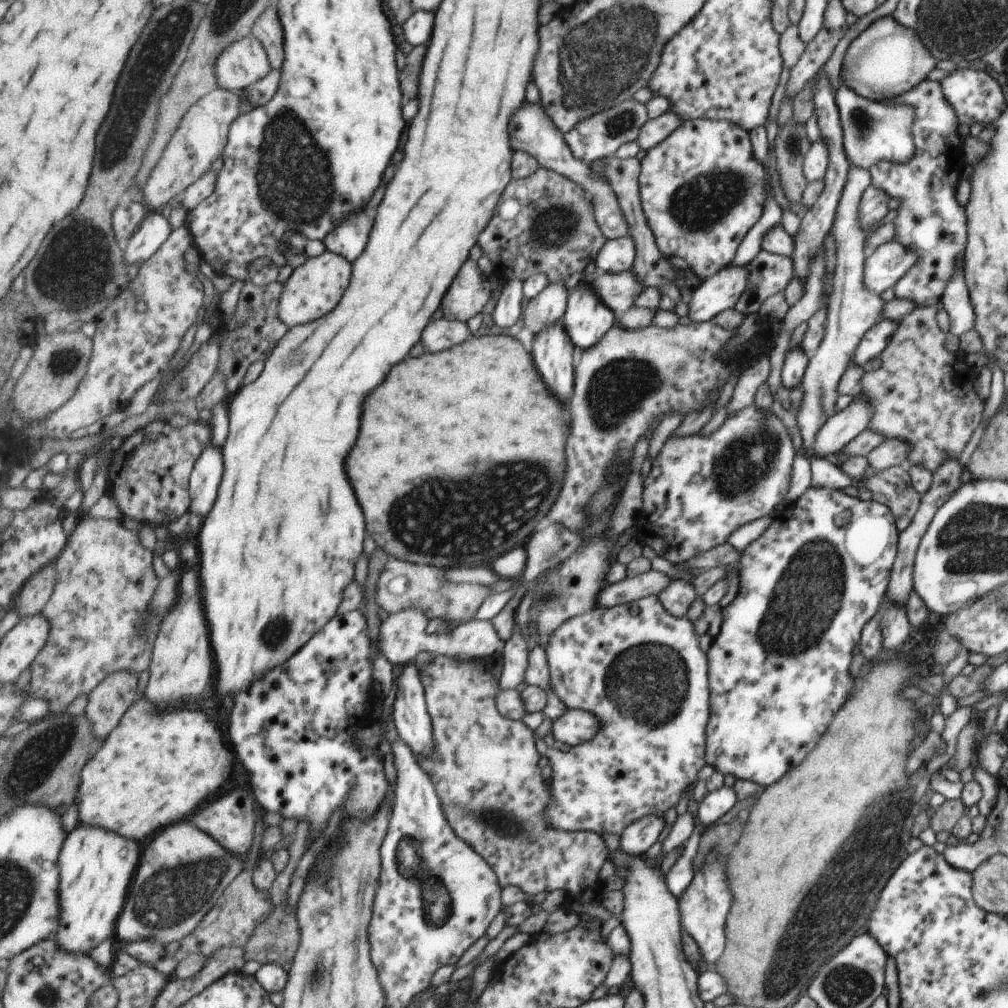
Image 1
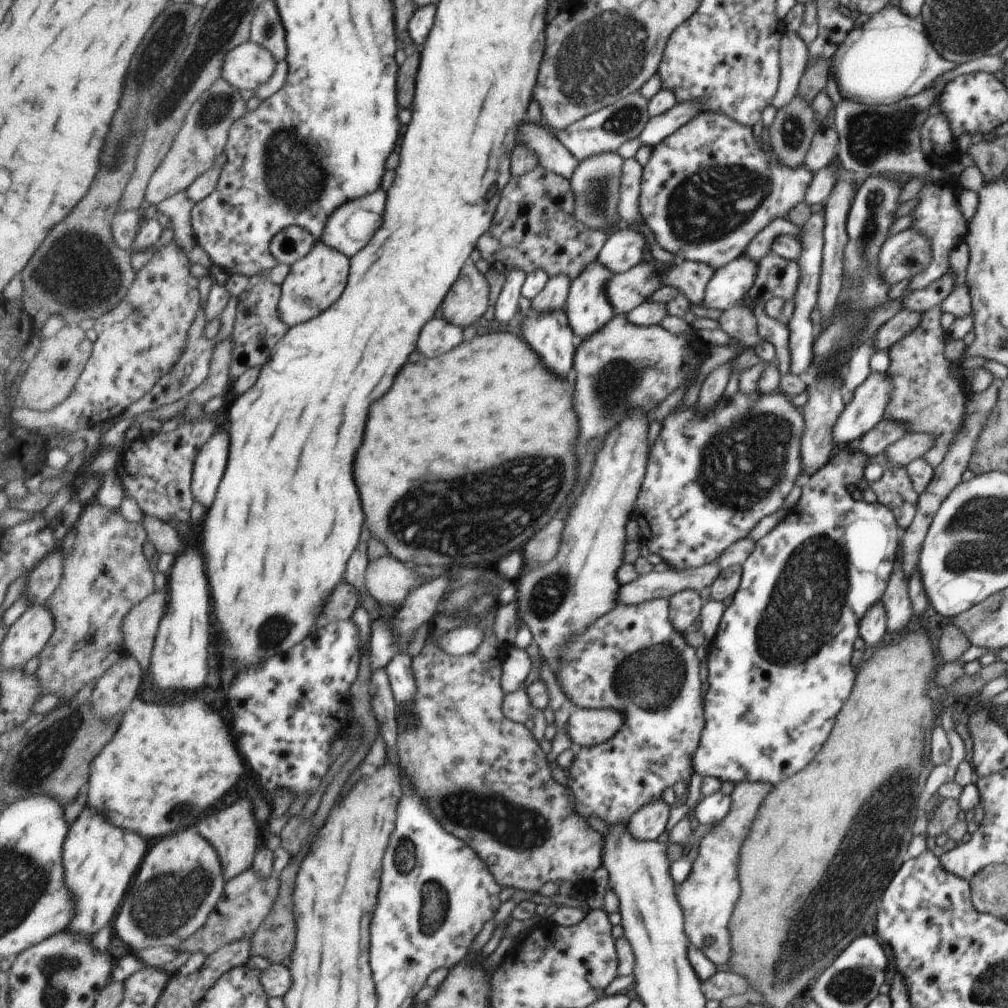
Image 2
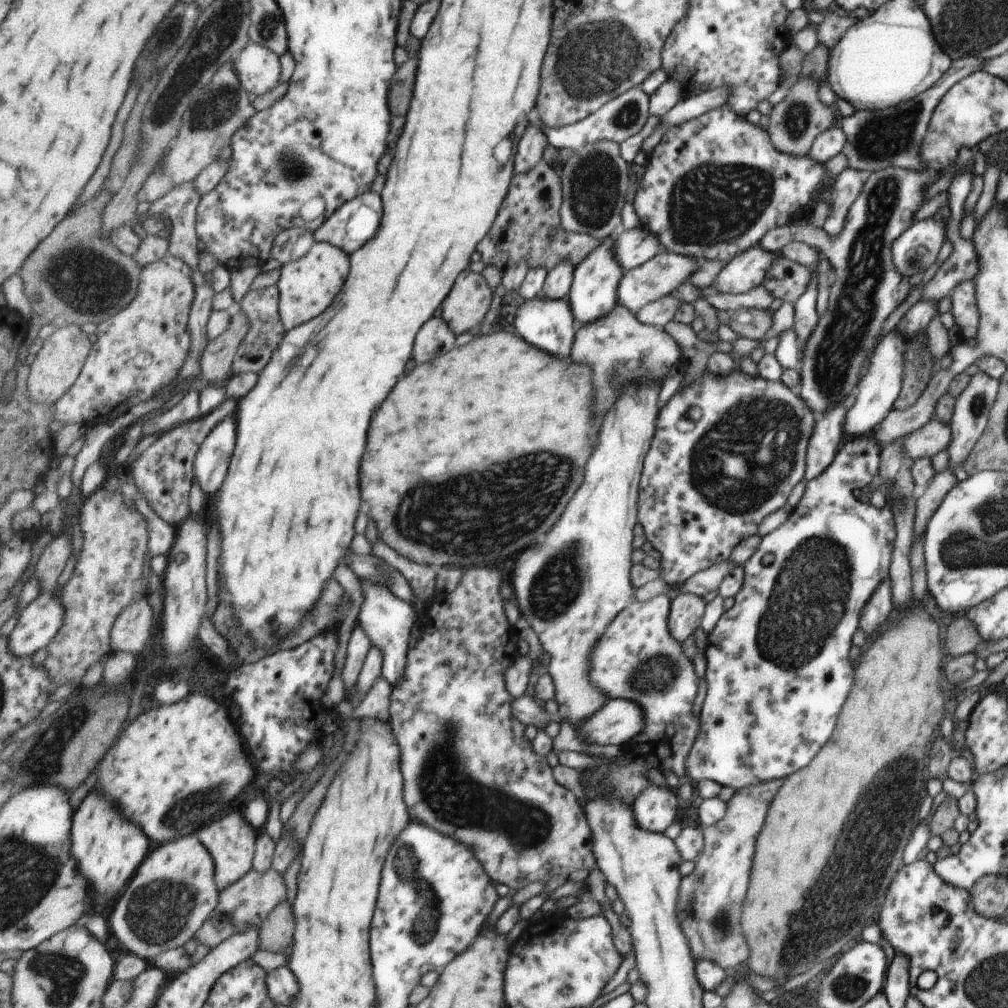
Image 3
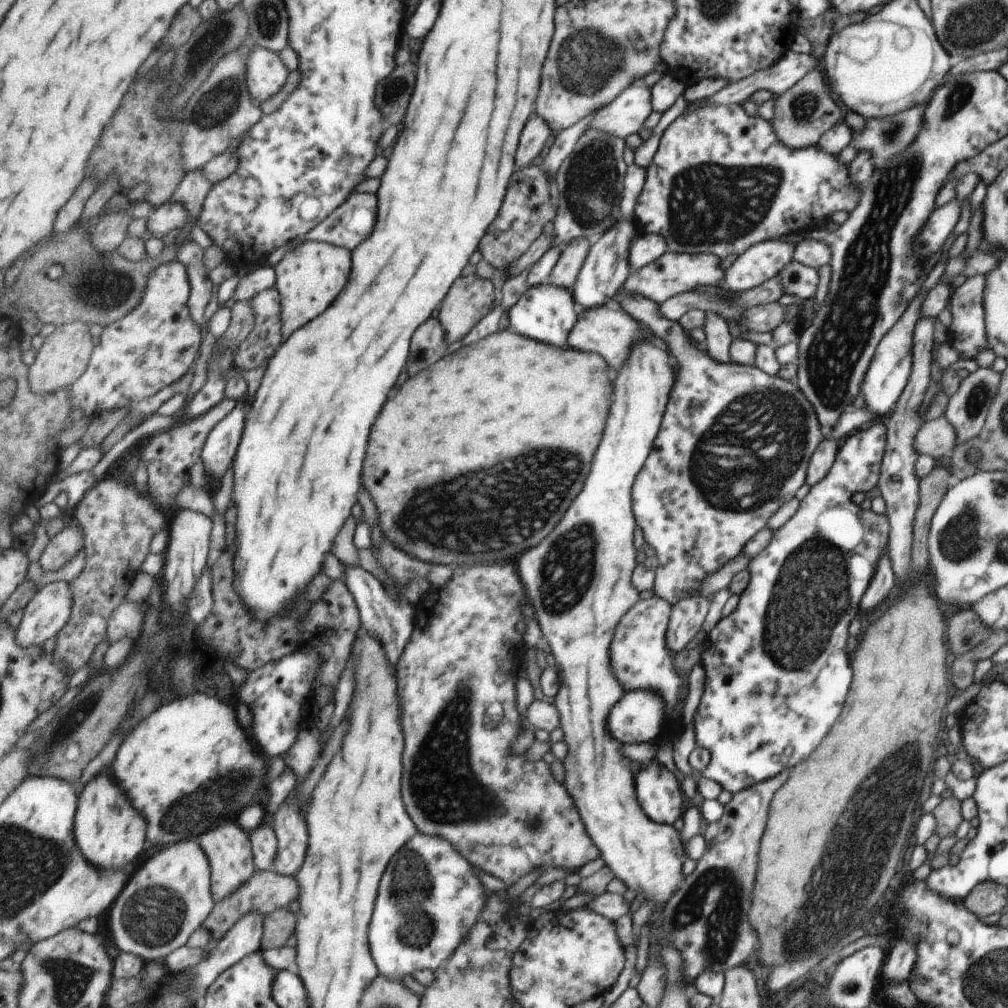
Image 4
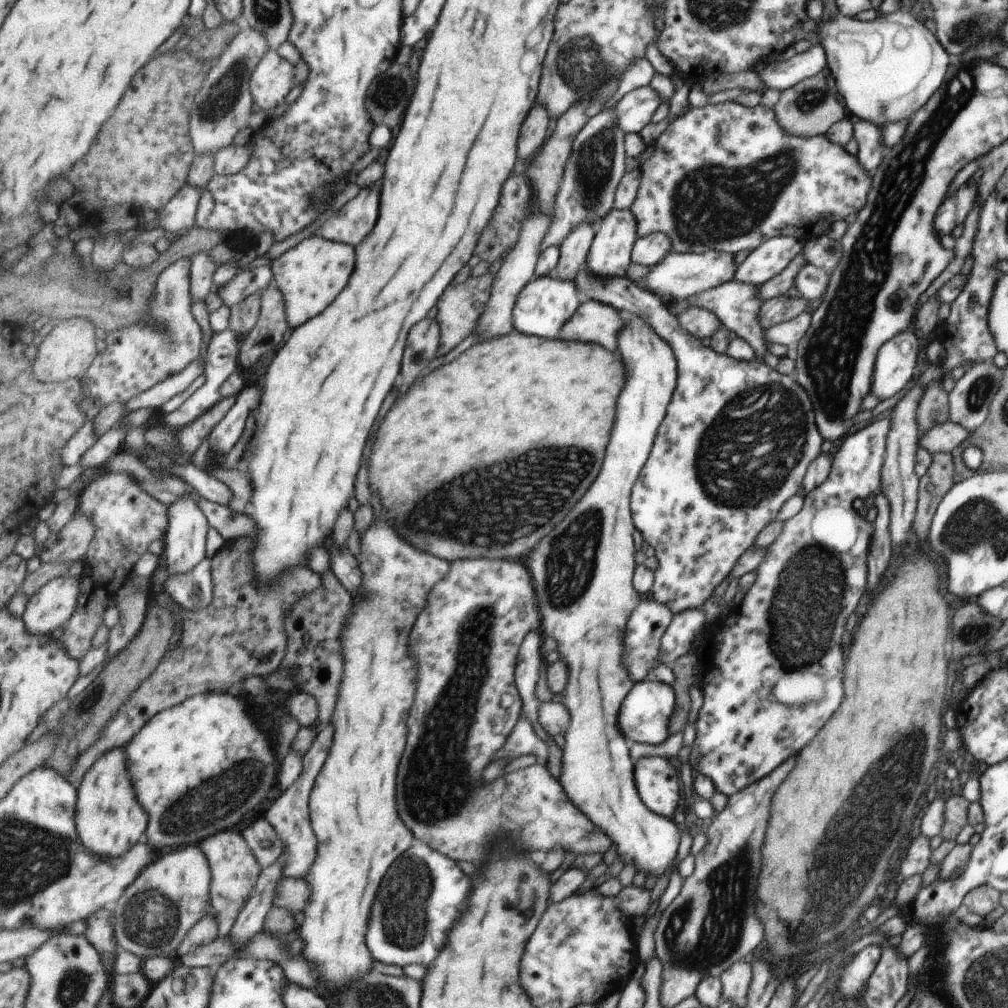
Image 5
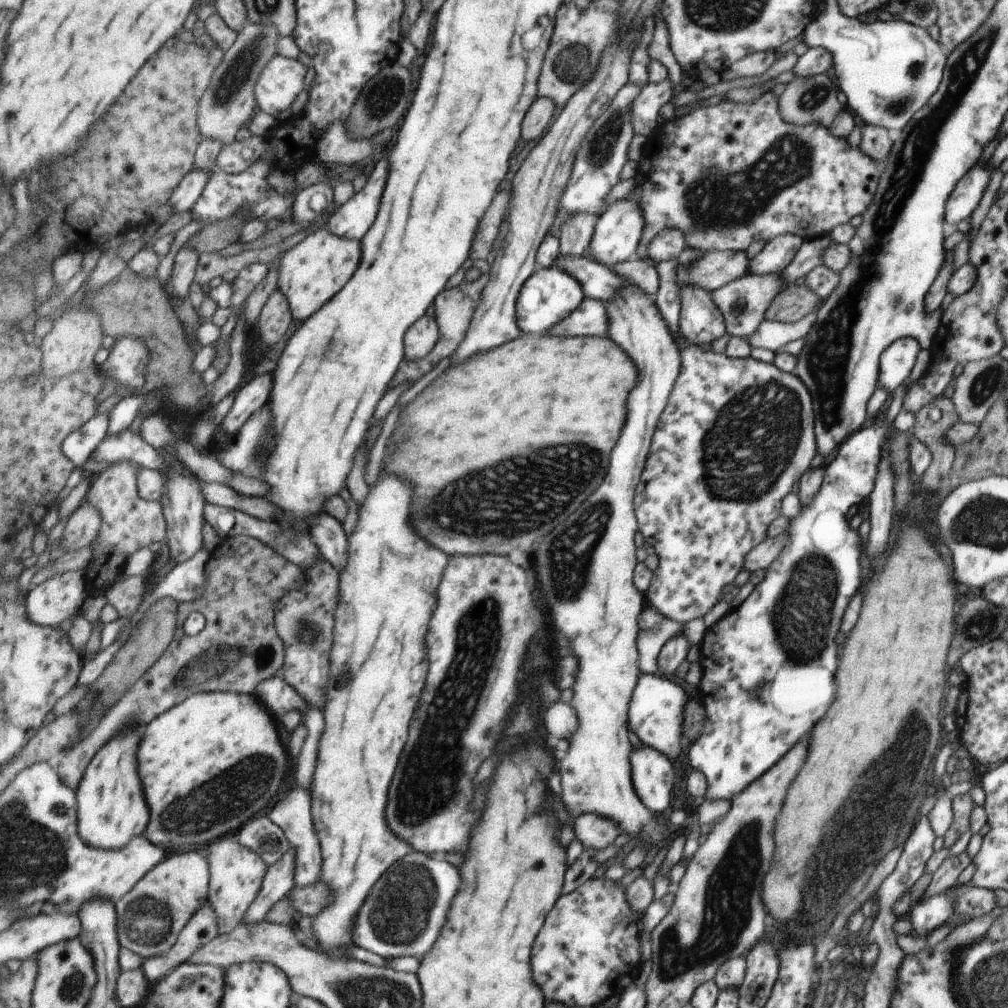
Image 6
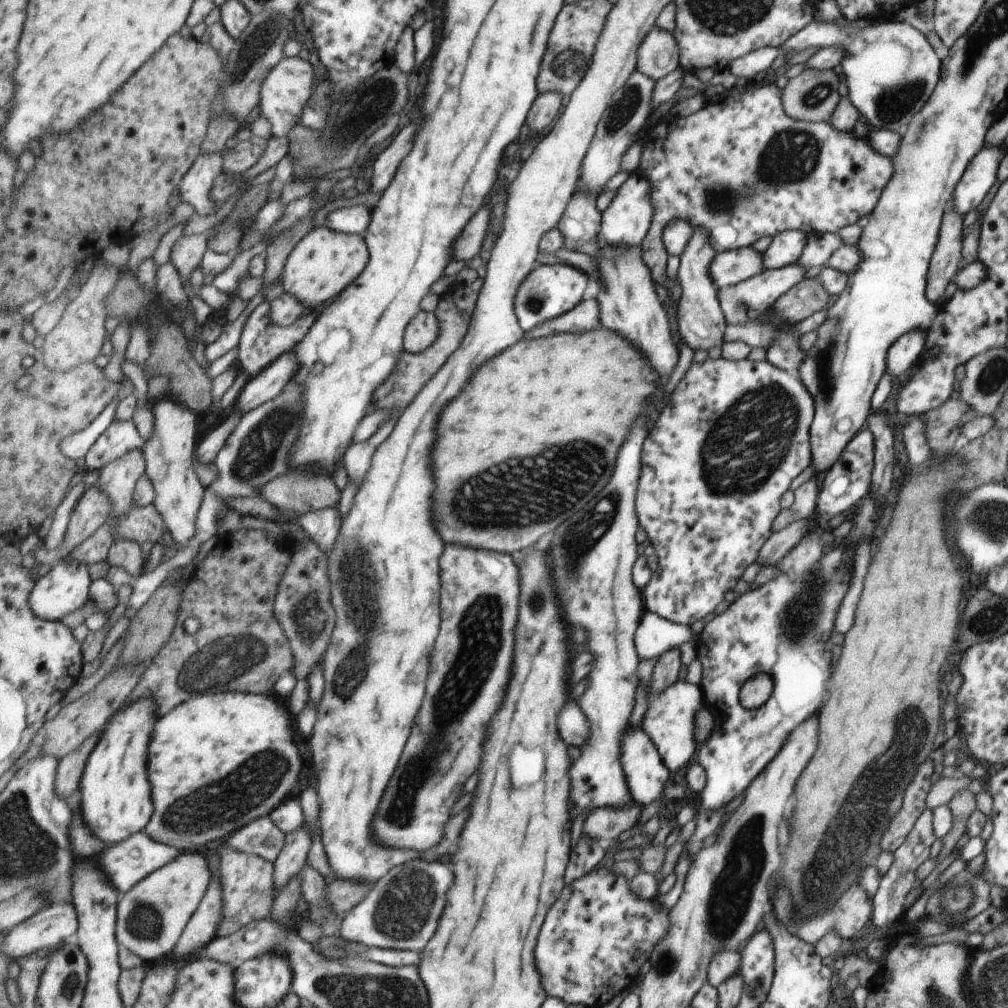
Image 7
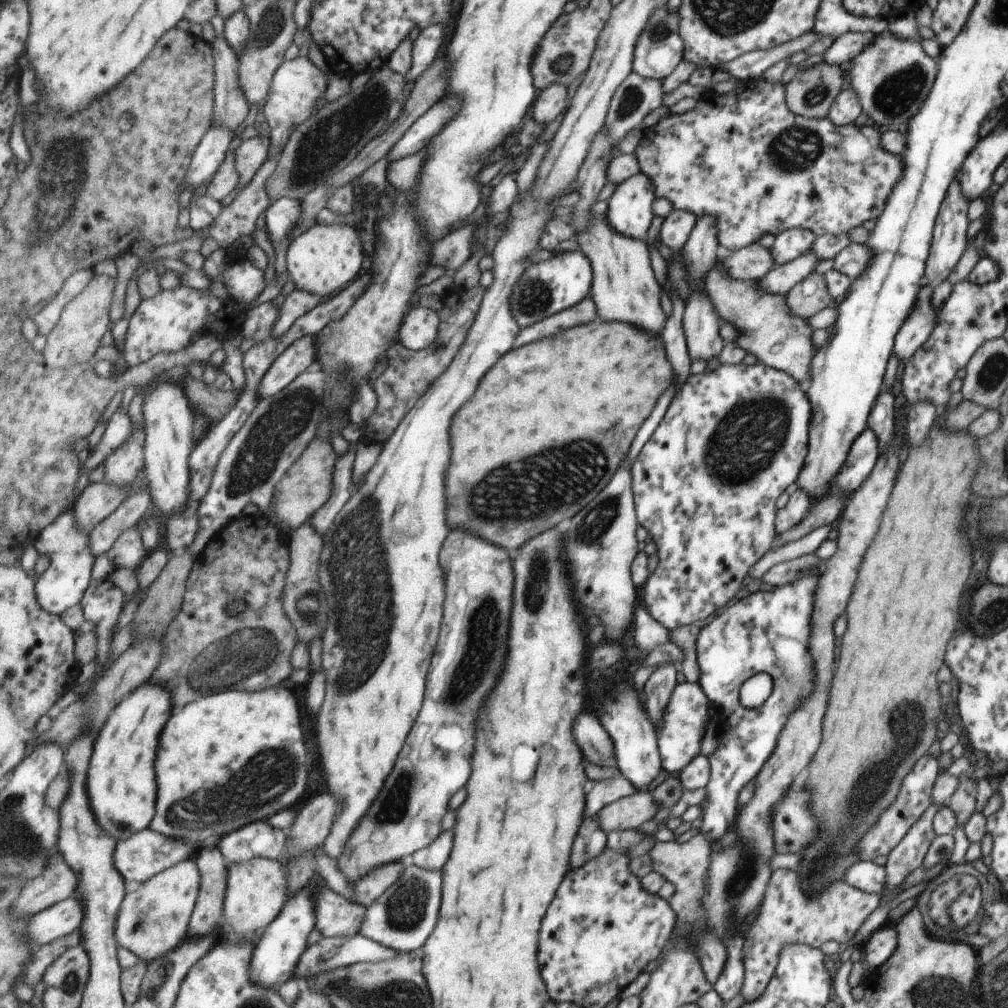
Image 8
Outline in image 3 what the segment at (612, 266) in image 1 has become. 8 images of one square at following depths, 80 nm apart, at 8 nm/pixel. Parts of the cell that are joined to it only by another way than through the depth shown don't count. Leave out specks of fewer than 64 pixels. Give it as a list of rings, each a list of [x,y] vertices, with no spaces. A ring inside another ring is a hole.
[[[639,227],[631,230],[620,229],[617,236],[611,238],[610,245],[614,248],[623,272],[647,262],[662,250],[657,236]]]

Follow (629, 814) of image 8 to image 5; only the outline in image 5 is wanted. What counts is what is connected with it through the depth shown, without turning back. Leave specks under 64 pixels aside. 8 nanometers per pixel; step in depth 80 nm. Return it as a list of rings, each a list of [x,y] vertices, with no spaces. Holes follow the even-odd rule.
[[[481,558],[481,560],[459,560],[451,564],[449,574],[439,582],[439,586],[435,586],[435,594],[431,594],[431,606],[427,606],[427,612],[421,614],[413,636],[411,636],[411,646],[419,658],[419,672],[421,682],[419,682],[419,692],[417,692],[417,700],[409,718],[409,730],[411,730],[411,738],[407,742],[407,758],[403,758],[403,822],[407,822],[407,826],[411,826],[411,830],[415,830],[415,838],[417,842],[431,842],[431,846],[435,846],[435,850],[443,850],[443,854],[451,854],[451,858],[459,858],[459,860],[467,860],[473,864],[481,864],[489,852],[489,844],[497,838],[505,838],[511,836],[513,840],[517,840],[519,848],[527,848],[527,850],[537,850],[537,840],[555,840],[555,844],[563,844],[563,848],[567,852],[577,852],[577,854],[595,854],[595,852],[607,852],[613,846],[613,840],[601,832],[565,794],[563,786],[545,770],[539,768],[537,764],[513,774],[507,774],[501,784],[501,796],[497,798],[493,792],[493,786],[497,786],[499,782],[493,782],[489,786],[481,784],[479,786],[479,772],[483,772],[489,764],[489,760],[495,756],[495,750],[501,750],[501,746],[507,742],[509,734],[513,732],[515,724],[521,718],[521,710],[523,710],[523,700],[521,694],[517,690],[515,684],[515,670],[519,664],[519,650],[521,644],[525,642],[527,634],[533,630],[541,628],[541,612],[537,606],[537,596],[535,596],[534,580],[532,574],[521,566],[519,562],[511,562],[511,560],[495,560],[495,558]]]

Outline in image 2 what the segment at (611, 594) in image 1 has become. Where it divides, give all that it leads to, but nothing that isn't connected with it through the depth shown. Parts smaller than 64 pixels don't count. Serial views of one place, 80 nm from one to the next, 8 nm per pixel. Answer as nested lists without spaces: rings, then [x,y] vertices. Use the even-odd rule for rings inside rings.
[[[713,563],[681,573],[662,566],[654,568],[650,573],[637,576],[630,583],[620,586],[620,604],[634,605],[653,599],[670,599],[674,594],[686,590],[699,594],[705,586],[710,586],[720,570]]]

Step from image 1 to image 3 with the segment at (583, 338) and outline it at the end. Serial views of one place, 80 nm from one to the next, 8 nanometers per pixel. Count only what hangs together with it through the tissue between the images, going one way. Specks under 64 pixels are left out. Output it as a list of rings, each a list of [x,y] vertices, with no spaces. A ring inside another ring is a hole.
[[[617,233],[607,238],[585,261],[581,261],[574,272],[574,281],[569,302],[571,303],[577,322],[581,326],[607,316],[615,310],[616,304],[619,302],[619,281],[622,280],[624,272],[622,267],[619,266],[614,248],[610,245],[613,236],[617,236]]]

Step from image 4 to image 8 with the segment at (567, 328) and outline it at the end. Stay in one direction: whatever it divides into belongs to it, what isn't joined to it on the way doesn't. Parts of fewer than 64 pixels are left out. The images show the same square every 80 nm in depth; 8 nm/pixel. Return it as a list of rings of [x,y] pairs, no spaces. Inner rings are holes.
[[[579,248],[553,255],[546,261],[531,263],[512,292],[511,307],[521,329],[544,321],[575,306],[589,294],[594,282],[594,267]]]

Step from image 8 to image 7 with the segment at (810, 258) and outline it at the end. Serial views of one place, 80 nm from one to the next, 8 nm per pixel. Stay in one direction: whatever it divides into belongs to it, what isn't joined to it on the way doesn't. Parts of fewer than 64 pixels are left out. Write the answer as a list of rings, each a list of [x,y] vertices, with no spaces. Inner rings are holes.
[[[794,263],[778,269],[765,269],[745,281],[731,286],[722,286],[716,289],[717,300],[724,314],[726,324],[744,325],[745,323],[759,322],[758,316],[784,292],[797,284],[805,274],[805,269]]]

